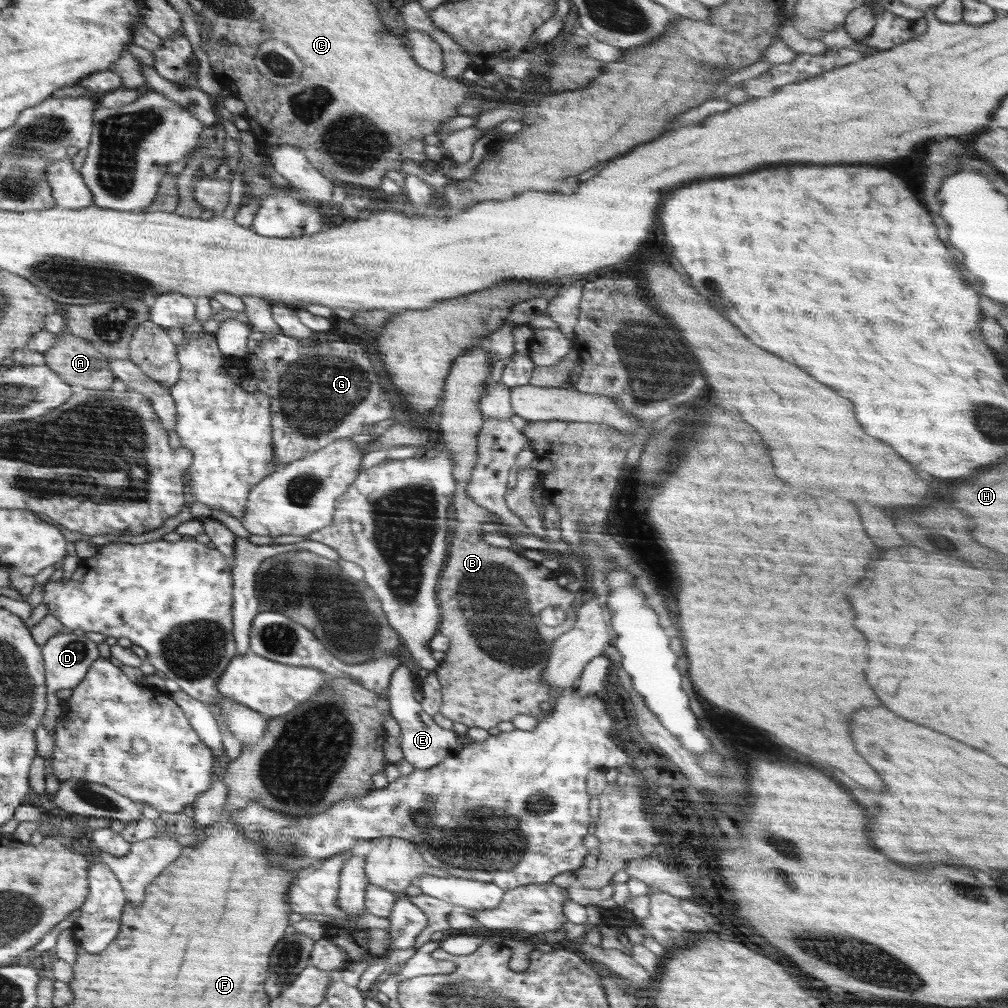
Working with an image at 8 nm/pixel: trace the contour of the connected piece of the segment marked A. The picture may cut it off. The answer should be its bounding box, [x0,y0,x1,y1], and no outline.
[44,332,115,391]

